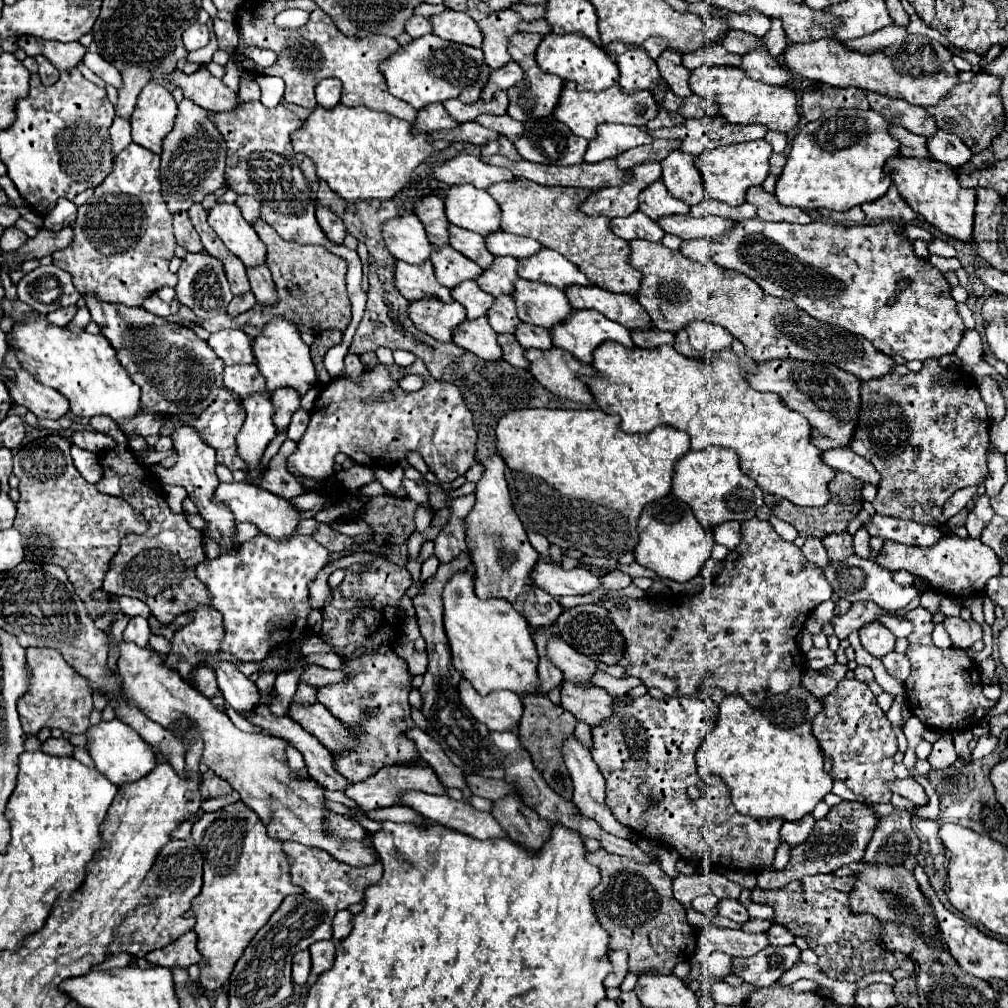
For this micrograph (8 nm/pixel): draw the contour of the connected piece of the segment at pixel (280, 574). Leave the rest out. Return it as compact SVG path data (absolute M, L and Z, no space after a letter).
M258 534L256 538L244 542L236 552L222 554L214 560L204 560L196 566L196 576L212 594L212 606L222 612L226 638L222 642L222 650L230 652L238 658L238 662L262 662L268 652L278 644L296 642L308 630L308 584L316 578L316 574L330 562L330 552L320 546L312 536L294 536L290 540L272 540L266 534Z

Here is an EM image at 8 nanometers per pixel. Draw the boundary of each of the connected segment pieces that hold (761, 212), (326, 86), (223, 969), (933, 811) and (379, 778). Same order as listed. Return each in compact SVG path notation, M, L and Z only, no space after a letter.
M752 186L746 192L746 200L756 206L758 218L768 222L796 222L796 224L808 224L810 216L804 210L796 210L790 206L780 206L776 202L776 196L764 192L762 186Z
M336 78L322 80L316 88L316 100L322 108L334 108L340 102L340 94L342 94L342 82Z
M242 802L204 814L192 826L192 840L204 858L204 886L184 916L196 918L198 952L204 956L198 962L200 982L214 992L228 982L250 938L270 920L270 914L286 896L300 894L300 890L290 880L290 862L282 852L282 842L268 838L260 818Z
M914 774L912 778L914 778L916 782L920 782L920 784L922 784L922 788L926 790L926 794L928 794L928 804L920 806L920 808L916 810L916 816L920 816L920 818L925 819L936 819L940 814L940 800L938 793L934 790L934 786L930 784L930 780L928 780L926 776Z
M386 766L384 770L378 770L372 778L366 778L364 782L358 782L358 784L350 784L348 790L344 790L344 794L348 798L352 798L362 810L368 812L368 810L398 804L400 794L408 792L408 790L420 790L426 794L446 794L446 788L438 782L434 770L428 766L424 766L424 768L418 768L418 766Z

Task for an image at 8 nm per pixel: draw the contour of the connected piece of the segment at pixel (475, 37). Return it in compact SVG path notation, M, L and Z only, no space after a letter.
M444 10L428 18L432 24L432 34L450 42L482 46L482 34L476 22L468 18L468 14L460 14L456 10Z

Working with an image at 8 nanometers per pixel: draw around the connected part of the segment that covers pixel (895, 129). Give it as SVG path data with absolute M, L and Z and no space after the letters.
M890 126L888 128L890 136L896 138L900 142L900 152L908 158L928 158L928 150L926 150L926 138L912 134L910 130L904 130L902 126Z

